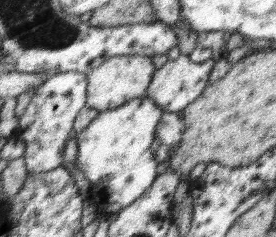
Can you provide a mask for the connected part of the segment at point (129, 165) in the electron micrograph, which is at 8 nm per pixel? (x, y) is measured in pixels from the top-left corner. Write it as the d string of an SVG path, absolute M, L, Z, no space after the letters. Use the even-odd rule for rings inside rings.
M137 96L125 105L100 111L89 126L76 132L79 150L75 163L95 190L91 199L99 207L100 214L118 213L151 187L157 176L154 140L161 116L163 109L155 101Z

